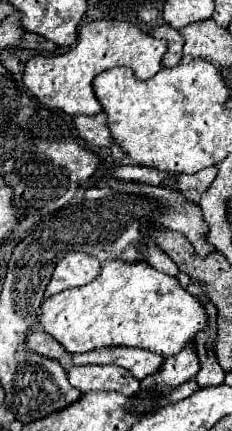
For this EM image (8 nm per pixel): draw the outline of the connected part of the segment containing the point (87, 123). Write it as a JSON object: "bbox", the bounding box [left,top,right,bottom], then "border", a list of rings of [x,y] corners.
{"bbox":[73,114,113,146],"border":[[[105,114],[93,116],[73,116],[73,124],[77,128],[77,136],[91,146],[111,146],[113,140],[109,138],[109,128],[105,122]]]}

